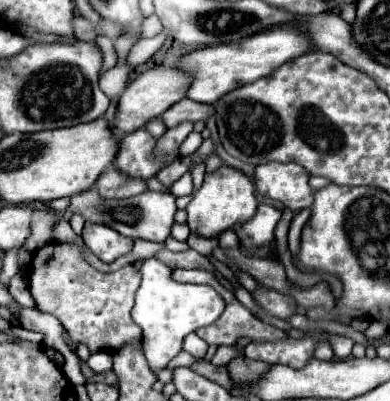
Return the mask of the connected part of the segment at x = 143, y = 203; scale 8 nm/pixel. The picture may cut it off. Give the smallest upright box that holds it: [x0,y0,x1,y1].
[68,188,176,242]

